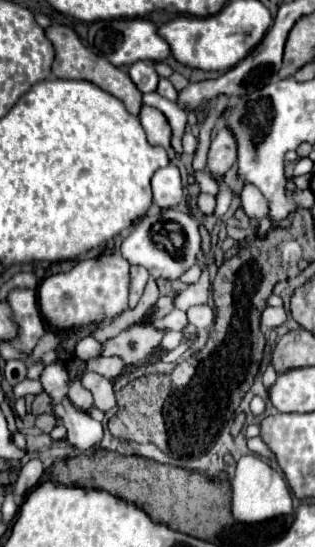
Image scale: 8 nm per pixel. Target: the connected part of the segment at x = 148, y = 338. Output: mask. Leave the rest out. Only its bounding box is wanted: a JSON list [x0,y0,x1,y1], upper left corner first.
[103,323,163,365]

